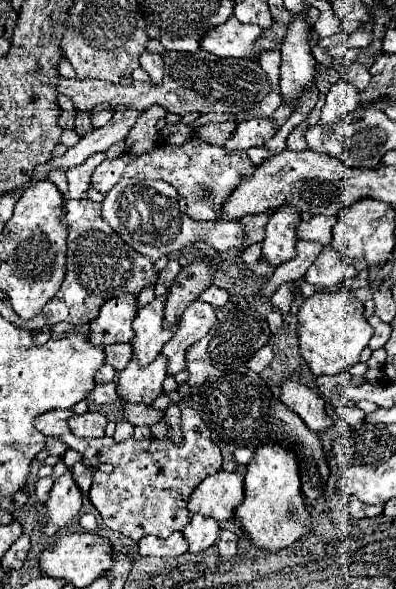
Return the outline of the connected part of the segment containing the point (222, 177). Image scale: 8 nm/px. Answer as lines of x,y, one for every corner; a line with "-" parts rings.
189,139
185,145
155,145
155,149
141,157
121,155
117,159
105,159
93,173
91,185
99,193
111,191
111,187
123,177
139,177
139,179
163,179
171,183
181,197
187,201
187,215
195,221
213,221
223,205
225,197
239,185
239,181
255,169
245,151
227,153
223,147
209,145
201,139

